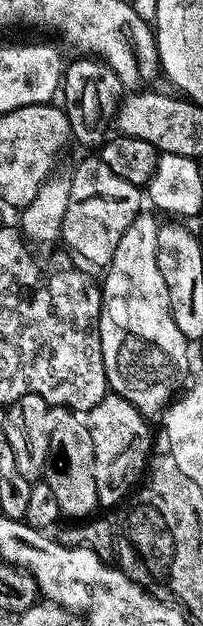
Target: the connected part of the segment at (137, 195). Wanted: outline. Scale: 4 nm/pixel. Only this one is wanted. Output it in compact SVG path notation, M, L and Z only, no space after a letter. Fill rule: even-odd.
M97 155L87 156L90 157L72 168L71 196L64 212L60 240L61 243L71 243L71 250L80 259L105 266L112 262L112 254L116 254L116 246L120 246L120 238L124 238L124 230L128 230L134 217L143 211L144 192L132 182L124 182L120 174L112 174L112 169Z

